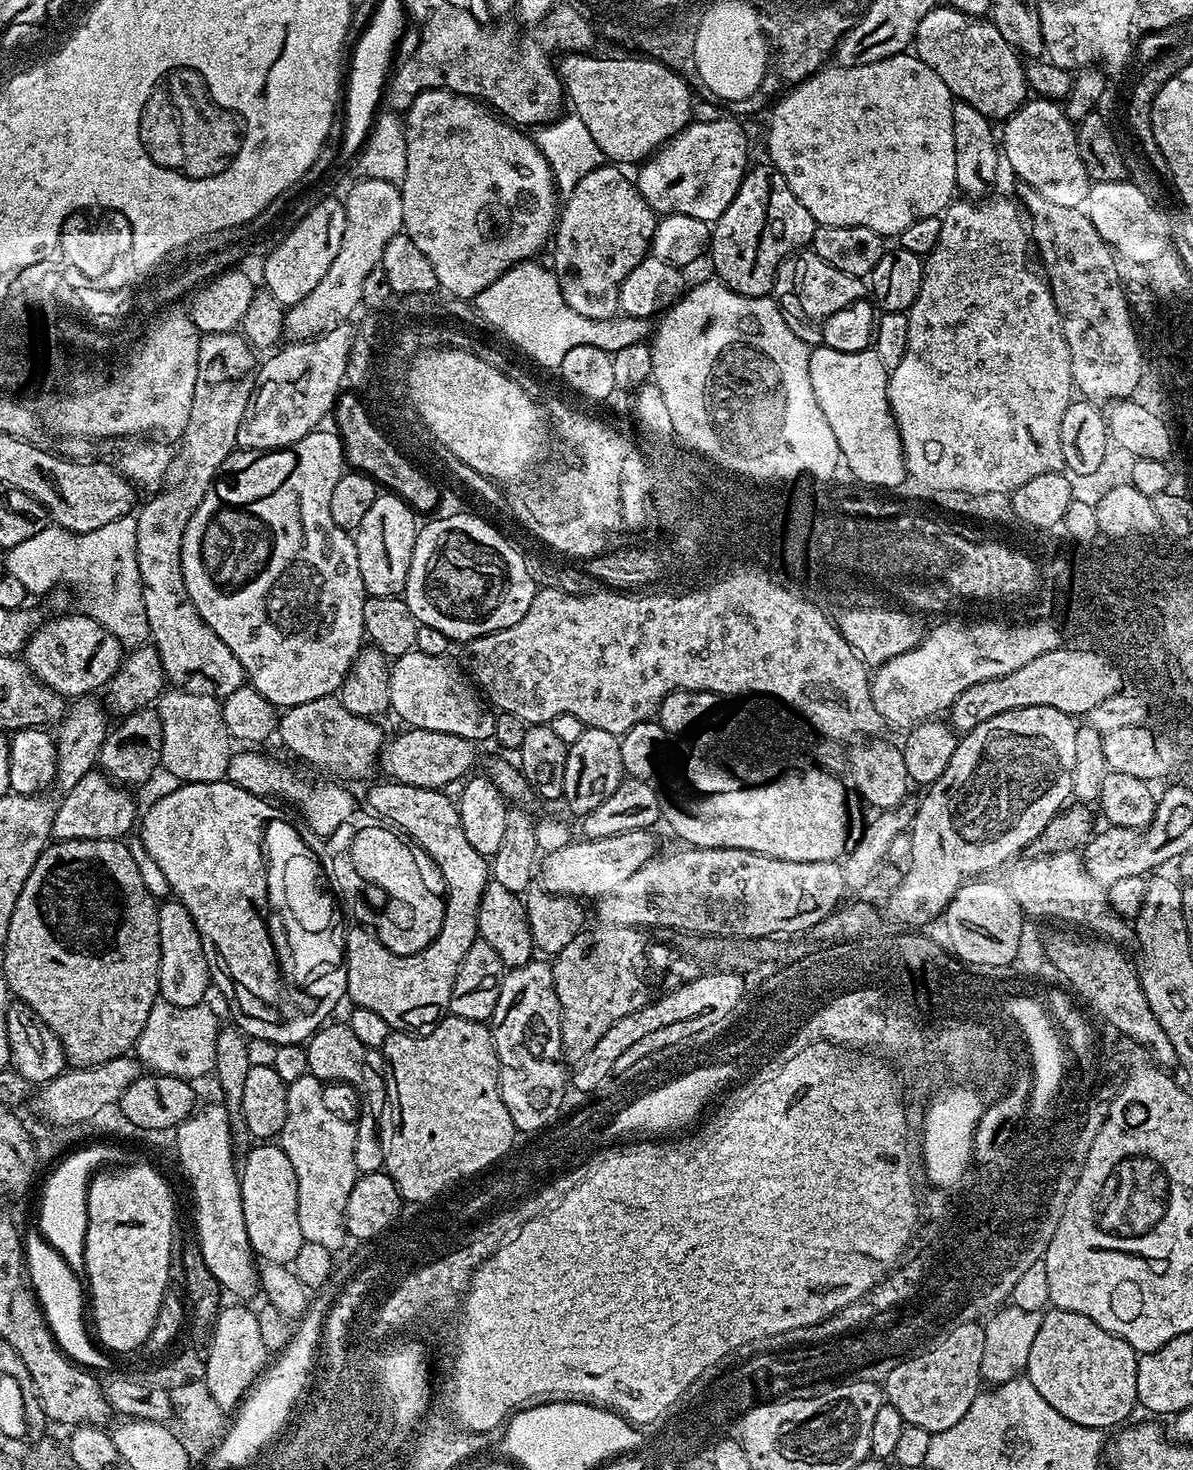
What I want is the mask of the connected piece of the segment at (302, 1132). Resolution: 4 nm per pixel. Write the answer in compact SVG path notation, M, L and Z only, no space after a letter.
M311 1074L298 1078L288 1085L286 1094L286 1126L282 1126L278 1143L280 1149L290 1158L290 1166L294 1166L294 1178L297 1182L298 1226L302 1230L302 1238L309 1244L317 1244L320 1248L337 1250L346 1241L344 1227L344 1210L346 1198L350 1190L354 1190L357 1178L354 1166L354 1142L356 1126L351 1119L343 1120L330 1105L324 1101L325 1085Z

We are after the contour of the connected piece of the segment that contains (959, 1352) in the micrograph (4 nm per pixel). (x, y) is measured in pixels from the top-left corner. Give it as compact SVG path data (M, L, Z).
M973 1322L955 1326L922 1357L895 1366L882 1383L887 1403L902 1414L905 1425L913 1424L927 1432L945 1432L970 1410L970 1402L982 1390L982 1352L986 1350L984 1324Z

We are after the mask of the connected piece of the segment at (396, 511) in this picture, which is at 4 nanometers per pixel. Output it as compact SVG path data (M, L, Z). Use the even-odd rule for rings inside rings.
M395 494L377 495L374 506L370 506L366 518L362 518L362 526L356 529L354 539L362 582L369 596L400 596L403 593L414 558L418 535L416 519L418 516L412 507Z

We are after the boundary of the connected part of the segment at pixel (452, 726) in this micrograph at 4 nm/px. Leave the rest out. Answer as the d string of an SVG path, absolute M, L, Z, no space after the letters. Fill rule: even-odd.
M415 651L395 657L392 673L394 712L405 720L408 728L458 734L473 742L491 741L496 734L497 713L491 707L484 708L485 701L477 685L470 682L462 668L461 672L448 656L431 656Z

